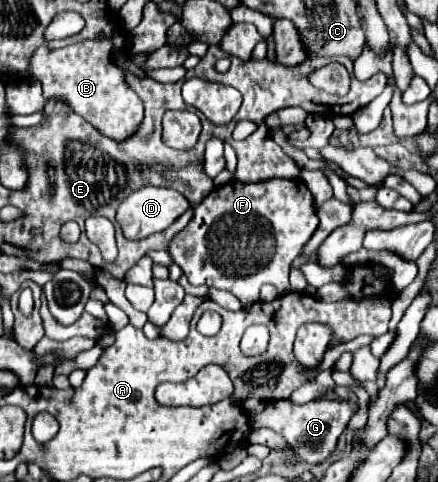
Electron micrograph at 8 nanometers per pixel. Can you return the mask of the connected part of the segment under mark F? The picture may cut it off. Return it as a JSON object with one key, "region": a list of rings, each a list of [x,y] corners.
{"region":[[[274,178],[262,184],[238,184],[232,180],[214,188],[194,208],[188,226],[170,240],[168,254],[182,268],[190,284],[228,290],[240,298],[242,306],[250,306],[258,300],[264,284],[274,284],[280,294],[290,290],[290,264],[300,256],[316,228],[314,200],[300,180]]]}

